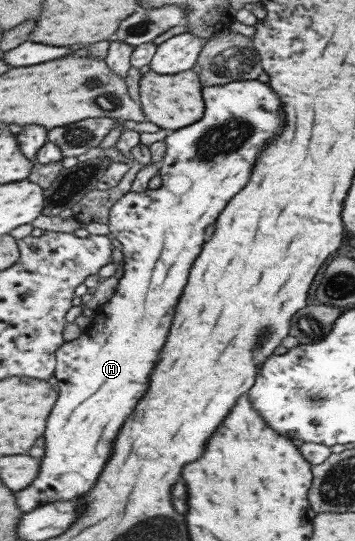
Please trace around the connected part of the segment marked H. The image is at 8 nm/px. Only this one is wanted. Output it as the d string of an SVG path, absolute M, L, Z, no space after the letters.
M256 79L208 86L203 88L203 97L204 117L195 124L174 131L164 139L166 151L159 169L163 185L156 190L149 188L146 192L130 191L111 210L108 226L122 244L124 274L118 280L118 288L112 298L92 313L85 336L64 343L56 352L54 381L60 390L60 396L48 419L48 428L44 431L46 453L41 459L37 480L29 488L16 492L18 504L26 513L60 500L66 502L82 498L82 494L94 488L106 462L112 456L112 448L120 428L150 386L150 372L154 370L172 323L175 322L176 306L179 306L178 302L187 287L192 262L200 253L200 246L204 244L204 228L215 222L220 212L223 212L226 202L238 190L242 190L262 148L284 128L280 98L274 94L268 83Z

